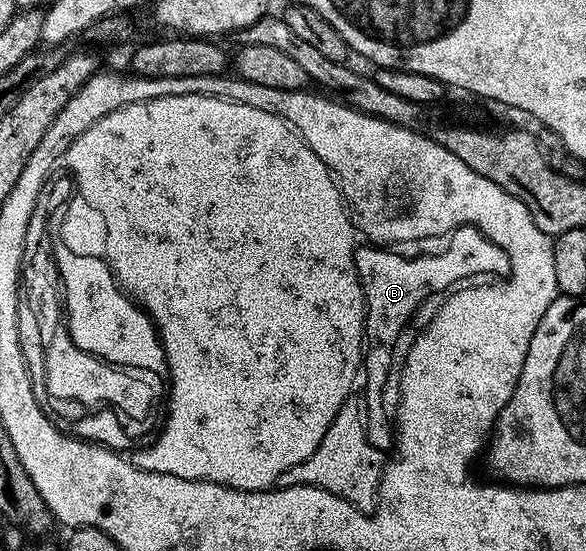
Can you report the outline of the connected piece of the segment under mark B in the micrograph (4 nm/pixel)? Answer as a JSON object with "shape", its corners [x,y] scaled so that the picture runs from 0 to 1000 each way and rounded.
{"shape":[[[811,412],[776,414],[768,421],[763,437],[763,450],[751,463],[715,463],[710,470],[693,470],[674,457],[679,454],[662,452],[654,445],[613,445],[606,452],[606,486],[619,519],[623,552],[623,623],[630,632],[623,644],[623,773],[630,808],[655,822],[672,813],[674,779],[669,762],[660,762],[660,739],[654,733],[654,693],[660,688],[660,659],[654,652],[666,648],[667,628],[679,619],[681,606],[693,597],[695,584],[708,572],[708,563],[734,539],[735,528],[761,530],[792,510],[809,508],[804,506],[809,499],[863,503],[872,497],[862,452],[834,437],[834,430],[828,430],[828,423]]]}

